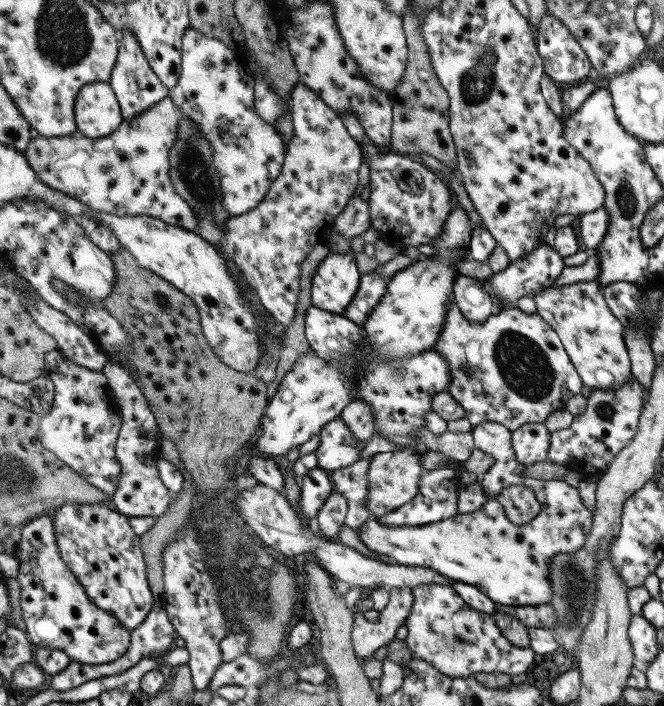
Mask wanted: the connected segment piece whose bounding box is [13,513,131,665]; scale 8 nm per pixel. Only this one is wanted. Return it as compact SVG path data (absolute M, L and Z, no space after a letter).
M52 513L21 526L20 536L13 556L20 563L15 578L20 583L20 608L29 641L34 646L63 650L72 661L82 664L108 664L124 656L130 648L131 630L111 612L96 606L60 559Z

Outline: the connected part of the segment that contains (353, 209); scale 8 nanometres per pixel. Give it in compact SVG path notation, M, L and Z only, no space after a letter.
M356 196L349 200L343 211L336 216L329 232L339 232L350 240L366 232L371 225L369 203Z

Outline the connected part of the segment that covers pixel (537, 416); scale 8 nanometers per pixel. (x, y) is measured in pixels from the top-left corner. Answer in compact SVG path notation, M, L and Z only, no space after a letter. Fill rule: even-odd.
M454 300L450 301L450 305L446 305L444 327L434 350L446 360L451 370L452 380L447 391L465 410L466 418L473 427L494 422L514 433L523 425L544 423L552 412L565 410L567 402L582 390L582 379L565 352L558 334L540 315L526 314L516 306L496 312L482 324L474 324L460 314ZM462 367L470 367L471 377Z

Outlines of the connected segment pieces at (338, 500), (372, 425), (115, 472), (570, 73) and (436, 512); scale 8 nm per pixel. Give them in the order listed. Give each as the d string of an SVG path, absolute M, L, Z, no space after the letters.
M334 491L324 501L322 508L319 508L317 514L319 534L336 541L340 527L345 524L348 507L347 500L343 495Z
M352 400L339 417L346 423L353 436L360 441L366 441L376 434L376 419L371 412L371 406L363 400Z
M58 348L46 354L44 376L55 386L52 408L48 414L40 417L41 446L53 452L62 462L75 470L92 486L103 490L109 498L114 494L120 478L121 468L115 455L115 444L118 440L122 422L113 390L108 386L106 375L100 371L80 366L72 362Z
M550 11L544 13L537 26L537 51L542 57L542 64L546 75L557 86L572 86L586 80L592 68L589 58L579 45L570 29Z
M450 465L426 471L418 485L418 494L400 508L378 516L377 519L385 525L390 526L424 526L440 520L446 520L457 515L458 512L458 493L457 493L457 473Z

